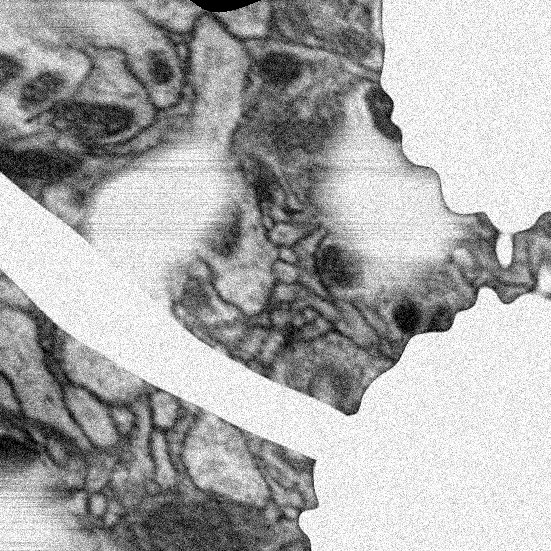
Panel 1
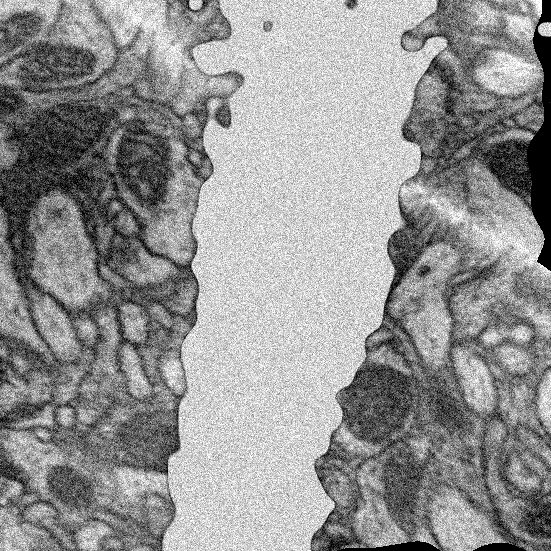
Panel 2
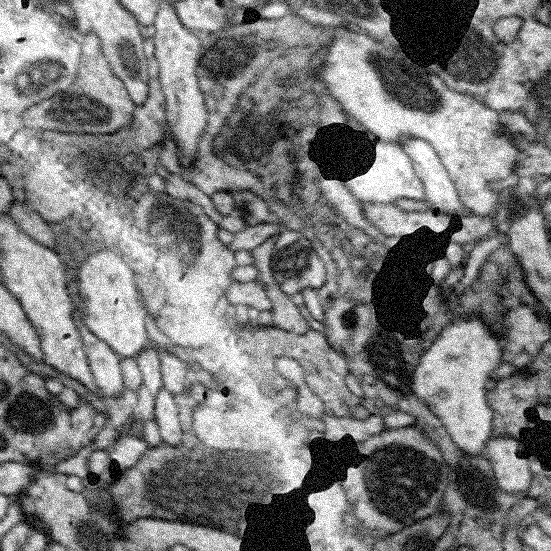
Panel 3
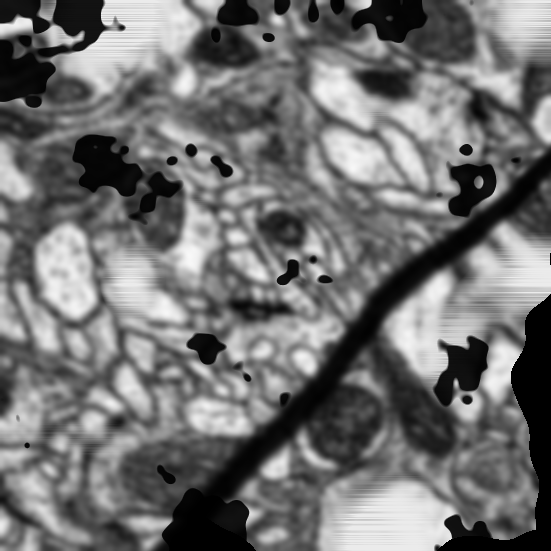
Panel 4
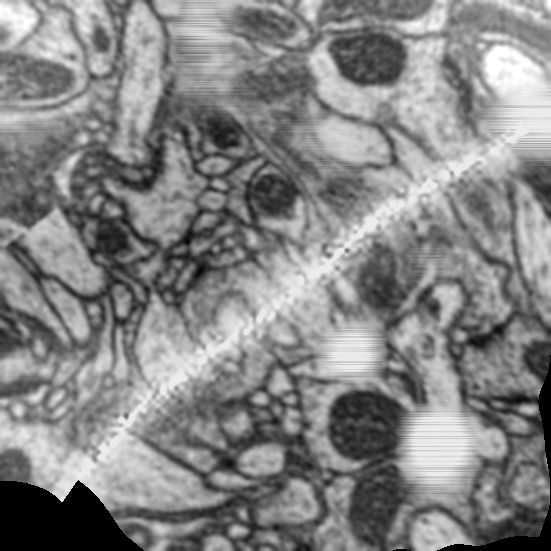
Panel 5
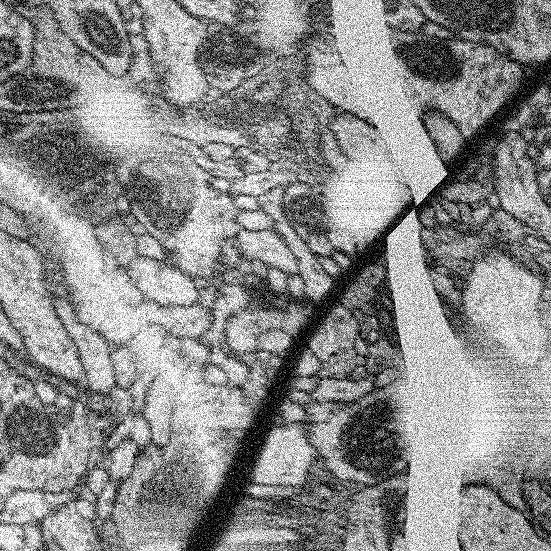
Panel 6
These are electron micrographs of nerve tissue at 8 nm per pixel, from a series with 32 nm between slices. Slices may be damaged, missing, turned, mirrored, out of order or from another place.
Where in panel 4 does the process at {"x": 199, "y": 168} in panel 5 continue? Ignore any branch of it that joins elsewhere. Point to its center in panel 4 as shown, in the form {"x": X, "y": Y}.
{"x": 237, "y": 196}

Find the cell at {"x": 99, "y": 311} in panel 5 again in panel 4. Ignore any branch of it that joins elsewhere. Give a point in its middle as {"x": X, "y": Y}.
{"x": 80, "y": 348}

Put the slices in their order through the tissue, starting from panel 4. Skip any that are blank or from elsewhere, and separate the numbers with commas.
4, 6, 3, 2, 1, 5

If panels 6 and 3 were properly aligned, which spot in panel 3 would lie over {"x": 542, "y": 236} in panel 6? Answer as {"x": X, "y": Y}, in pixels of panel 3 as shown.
{"x": 533, "y": 280}

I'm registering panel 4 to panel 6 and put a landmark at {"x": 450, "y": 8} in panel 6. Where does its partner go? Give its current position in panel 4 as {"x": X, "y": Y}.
{"x": 414, "y": 37}

